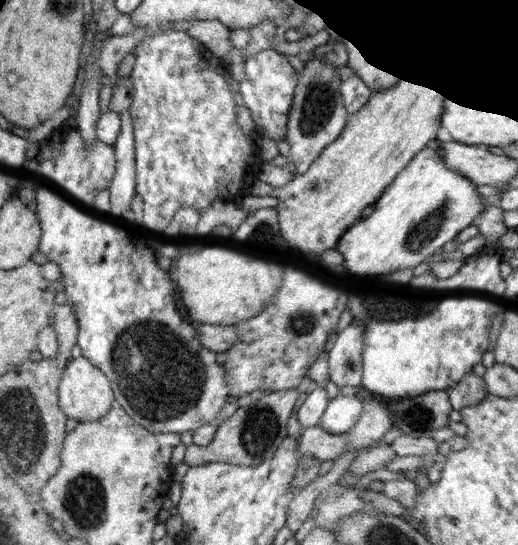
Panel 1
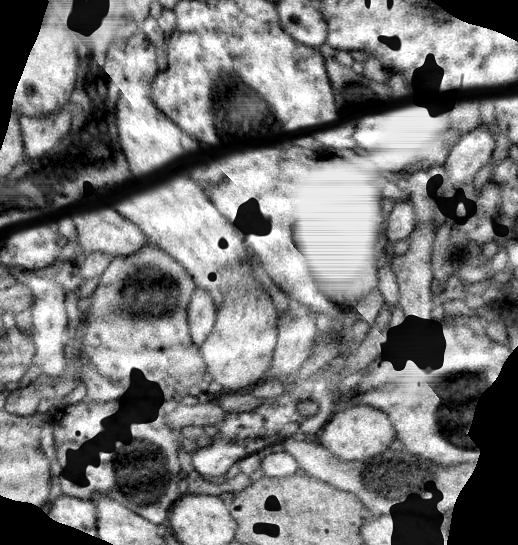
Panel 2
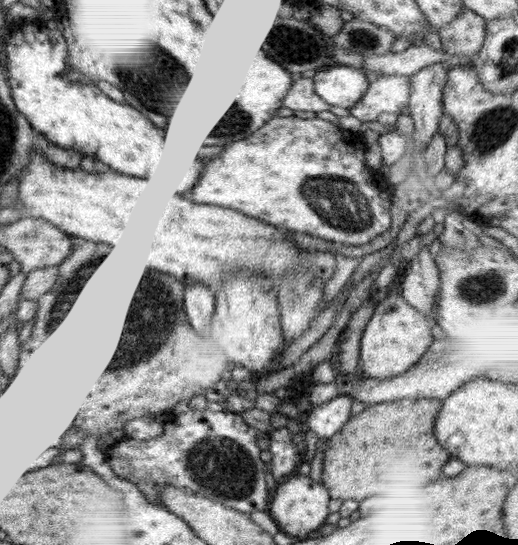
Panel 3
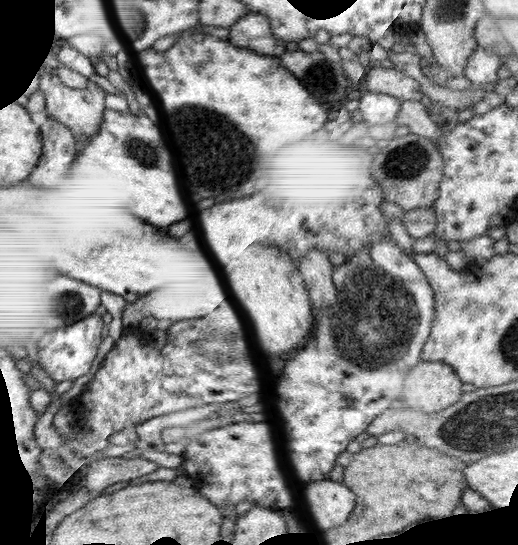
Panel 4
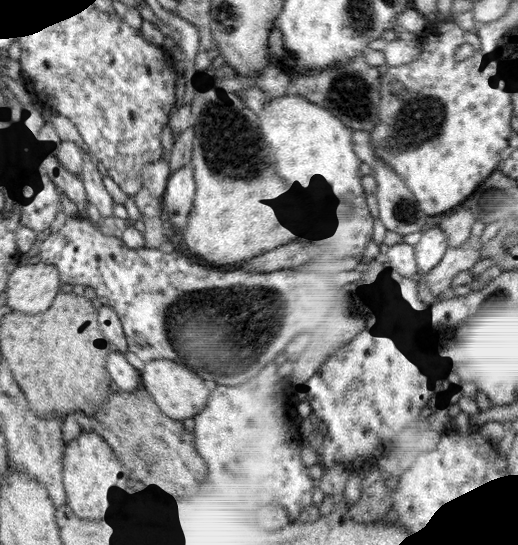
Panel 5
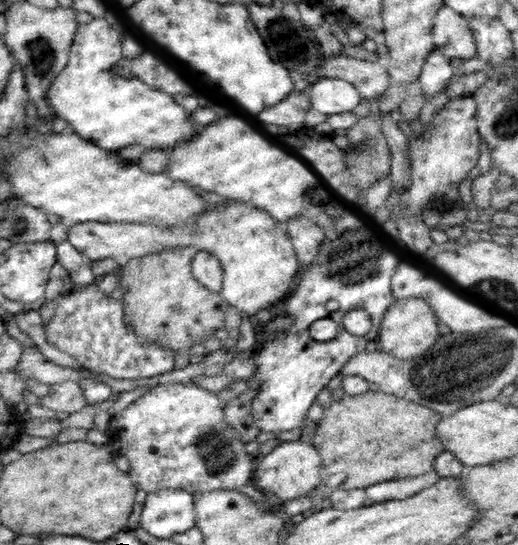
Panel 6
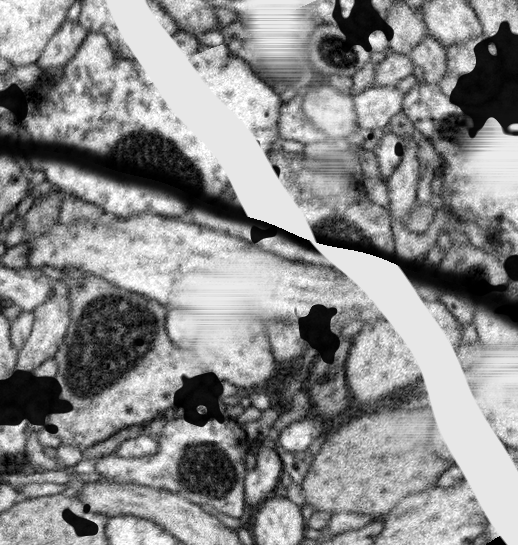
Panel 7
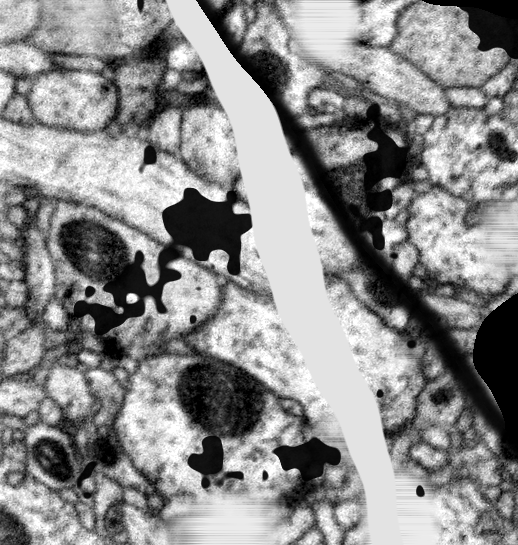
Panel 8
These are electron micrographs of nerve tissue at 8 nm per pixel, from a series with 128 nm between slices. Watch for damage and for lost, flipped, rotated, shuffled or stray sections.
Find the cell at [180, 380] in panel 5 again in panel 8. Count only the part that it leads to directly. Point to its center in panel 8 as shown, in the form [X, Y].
[86, 100]

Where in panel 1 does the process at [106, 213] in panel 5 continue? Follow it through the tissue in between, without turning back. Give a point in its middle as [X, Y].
[122, 187]

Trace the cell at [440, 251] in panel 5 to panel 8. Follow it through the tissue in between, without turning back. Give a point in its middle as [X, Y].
[66, 386]

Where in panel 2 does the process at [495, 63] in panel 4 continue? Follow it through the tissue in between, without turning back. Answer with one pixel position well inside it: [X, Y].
[472, 153]

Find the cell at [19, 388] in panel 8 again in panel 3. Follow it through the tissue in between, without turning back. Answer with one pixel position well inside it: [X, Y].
[389, 94]

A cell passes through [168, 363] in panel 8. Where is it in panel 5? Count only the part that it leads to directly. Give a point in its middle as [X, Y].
[444, 133]

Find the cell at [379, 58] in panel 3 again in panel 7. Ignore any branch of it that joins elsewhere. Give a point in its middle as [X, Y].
[395, 67]

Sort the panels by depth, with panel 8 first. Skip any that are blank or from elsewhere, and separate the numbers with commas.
8, 7, 3, 2, 6, 4, 1, 5

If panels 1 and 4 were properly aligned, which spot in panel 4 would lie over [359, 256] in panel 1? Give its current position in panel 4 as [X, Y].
[168, 201]

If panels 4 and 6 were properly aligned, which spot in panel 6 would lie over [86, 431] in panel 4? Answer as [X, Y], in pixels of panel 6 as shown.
[39, 362]

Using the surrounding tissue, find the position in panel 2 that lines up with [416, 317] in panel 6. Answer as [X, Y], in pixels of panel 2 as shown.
[367, 419]

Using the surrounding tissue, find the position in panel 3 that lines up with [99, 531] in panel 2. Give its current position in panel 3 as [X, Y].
[201, 538]

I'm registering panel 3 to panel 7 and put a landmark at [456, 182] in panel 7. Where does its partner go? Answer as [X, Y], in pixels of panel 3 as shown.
[458, 181]

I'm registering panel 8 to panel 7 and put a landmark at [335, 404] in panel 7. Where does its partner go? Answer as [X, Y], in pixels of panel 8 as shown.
[131, 81]

